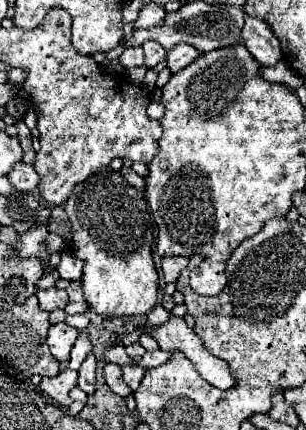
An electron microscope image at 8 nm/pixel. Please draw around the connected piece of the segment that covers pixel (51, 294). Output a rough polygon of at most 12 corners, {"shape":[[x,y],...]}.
{"shape":[[63,289],[39,291],[39,305],[45,311],[63,309],[67,293]]}

